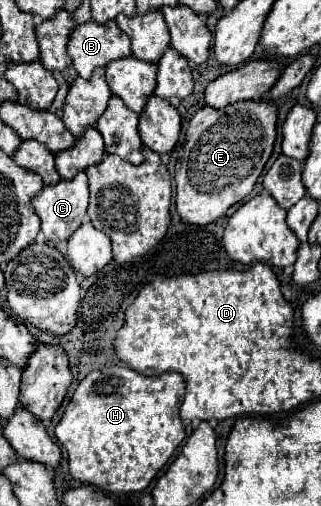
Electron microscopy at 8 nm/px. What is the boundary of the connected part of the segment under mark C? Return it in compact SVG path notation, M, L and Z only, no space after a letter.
M77 173L71 181L59 181L55 185L43 185L43 189L31 199L35 213L41 217L41 229L49 243L67 241L71 233L85 221L89 203L89 189L87 189L87 175Z

